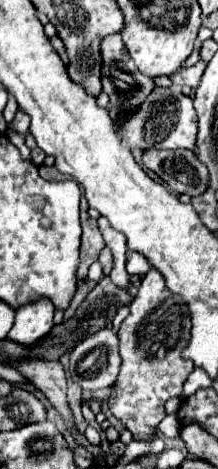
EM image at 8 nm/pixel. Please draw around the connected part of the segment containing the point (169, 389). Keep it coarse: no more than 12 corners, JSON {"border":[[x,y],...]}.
{"border":[[158,270],[120,330],[122,372],[106,400],[136,440],[194,364],[190,310]]}

